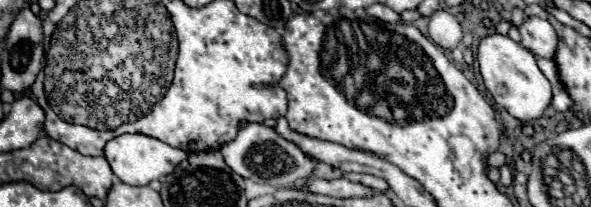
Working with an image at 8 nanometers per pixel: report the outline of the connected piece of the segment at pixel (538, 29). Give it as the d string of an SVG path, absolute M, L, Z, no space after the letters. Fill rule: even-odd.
M528 17L520 27L520 37L522 37L522 45L546 59L554 59L556 53L556 45L558 45L558 37L554 27L538 17Z

